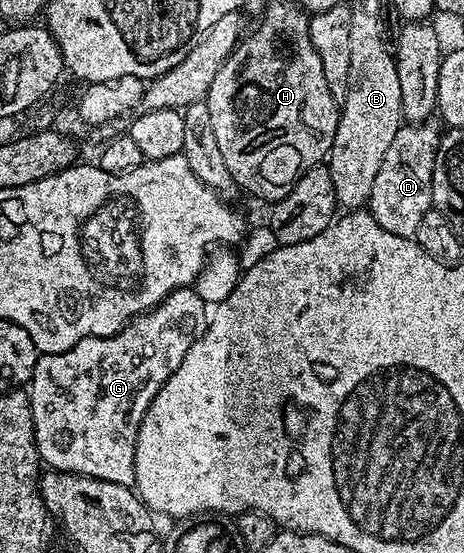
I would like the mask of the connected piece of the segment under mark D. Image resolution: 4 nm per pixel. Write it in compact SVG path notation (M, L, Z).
M433 120L402 124L399 132L395 132L395 140L391 140L391 148L387 148L383 164L379 164L379 176L375 176L375 184L371 184L367 203L369 214L375 216L387 232L413 238L415 228L419 228L419 220L423 220L433 206L433 169L442 133L442 127Z

